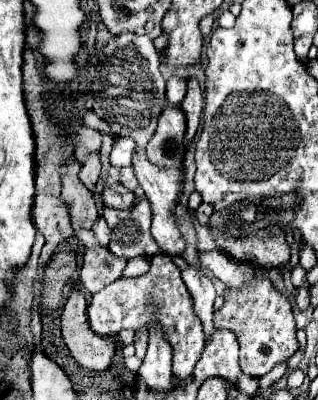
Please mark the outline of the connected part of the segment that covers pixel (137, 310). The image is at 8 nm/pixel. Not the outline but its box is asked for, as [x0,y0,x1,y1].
[88,253,204,379]

